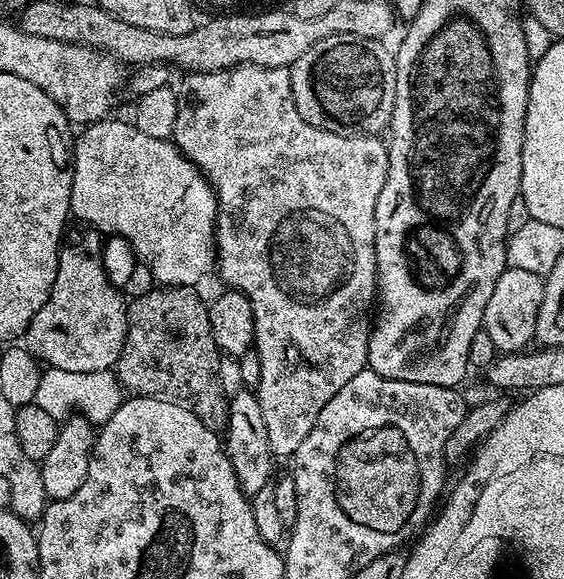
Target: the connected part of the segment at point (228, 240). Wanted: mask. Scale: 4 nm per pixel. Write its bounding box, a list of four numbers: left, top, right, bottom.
[172,65,389,459]

